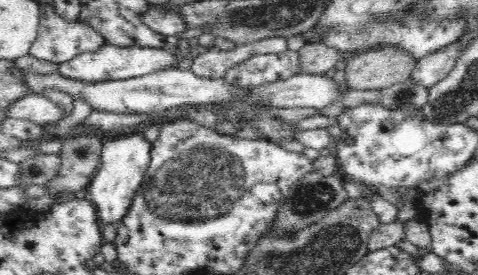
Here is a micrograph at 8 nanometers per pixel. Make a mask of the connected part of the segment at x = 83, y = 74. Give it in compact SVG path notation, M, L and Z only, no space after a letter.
M106 44L97 52L88 52L77 55L69 62L59 66L59 73L66 78L73 78L84 82L123 81L127 78L141 77L148 73L155 73L159 70L178 68L177 53L166 49L152 49L132 46L120 48Z

